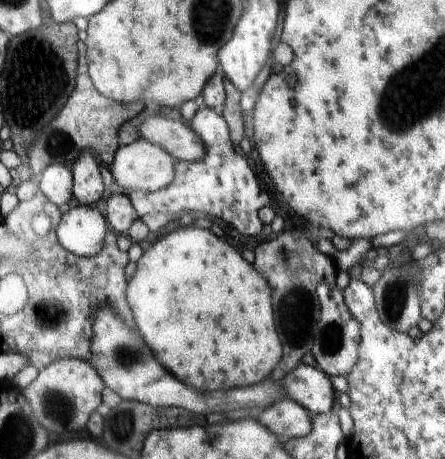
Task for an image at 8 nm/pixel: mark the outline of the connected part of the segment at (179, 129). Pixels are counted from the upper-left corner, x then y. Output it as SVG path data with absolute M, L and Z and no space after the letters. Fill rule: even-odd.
M155 115L147 118L139 130L143 139L167 149L176 161L193 162L207 154L203 141L186 122Z

